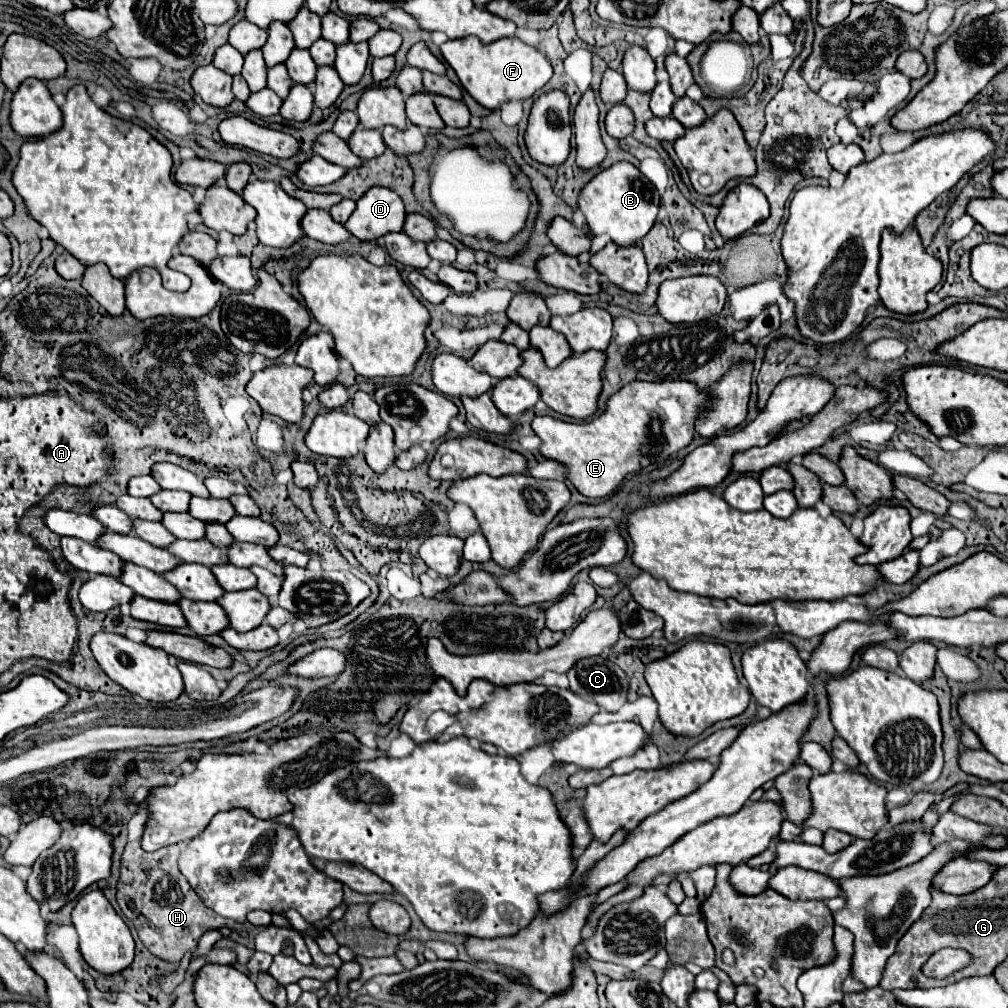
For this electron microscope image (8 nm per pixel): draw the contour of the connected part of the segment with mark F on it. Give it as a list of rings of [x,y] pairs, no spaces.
[[[463,37],[443,43],[441,53],[457,73],[463,89],[479,105],[491,111],[499,109],[501,103],[505,101],[513,101],[513,99],[523,101],[533,97],[553,75],[547,57],[539,49],[525,45],[517,37],[505,37],[501,41],[493,41],[491,45],[483,45],[477,37]]]

